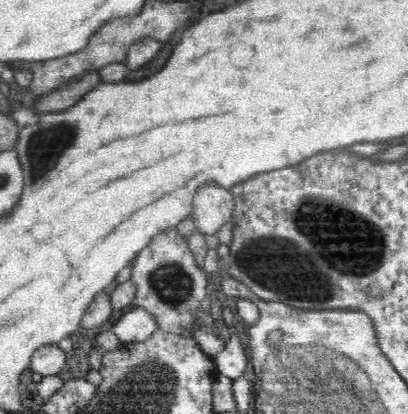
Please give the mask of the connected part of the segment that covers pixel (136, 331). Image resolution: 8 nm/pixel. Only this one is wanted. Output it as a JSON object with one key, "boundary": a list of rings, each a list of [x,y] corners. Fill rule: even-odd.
{"boundary":[[[135,308],[126,312],[111,328],[122,343],[146,340],[156,330],[158,326],[155,317],[144,308]]]}

